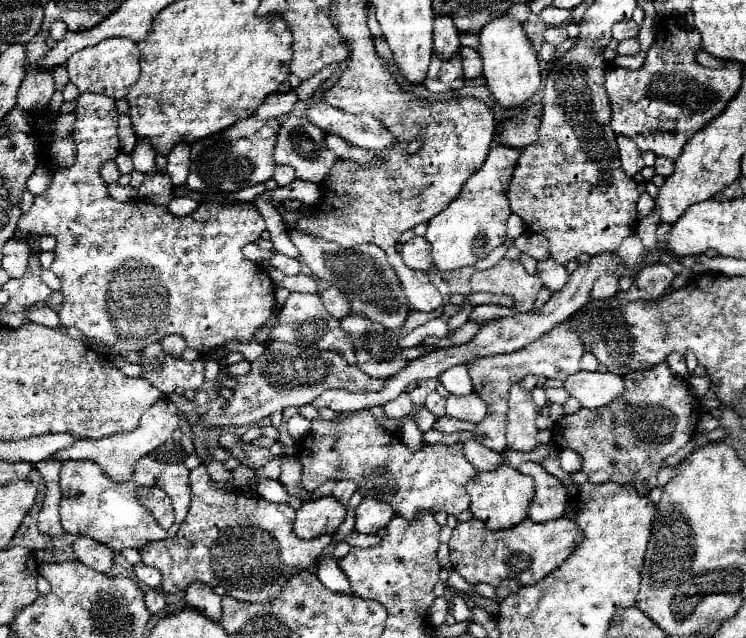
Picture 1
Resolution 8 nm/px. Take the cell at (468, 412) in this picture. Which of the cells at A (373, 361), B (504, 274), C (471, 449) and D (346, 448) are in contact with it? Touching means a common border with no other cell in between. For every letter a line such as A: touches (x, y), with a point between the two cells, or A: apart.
A: apart
B: apart
C: apart
D: apart

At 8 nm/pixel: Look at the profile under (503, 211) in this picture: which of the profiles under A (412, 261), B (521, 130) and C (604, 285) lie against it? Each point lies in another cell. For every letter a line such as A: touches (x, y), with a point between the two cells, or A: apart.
A: touches (428, 247)
B: touches (505, 145)
C: apart

